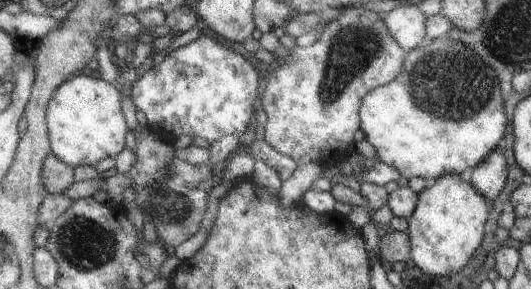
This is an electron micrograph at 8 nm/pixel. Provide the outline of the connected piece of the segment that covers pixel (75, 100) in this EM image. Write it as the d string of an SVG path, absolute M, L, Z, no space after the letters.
M80 73L66 81L56 91L48 107L48 130L52 140L52 153L60 160L75 166L96 165L105 158L116 158L127 148L127 136L132 131L124 114L124 91L106 82L93 78L89 73Z

